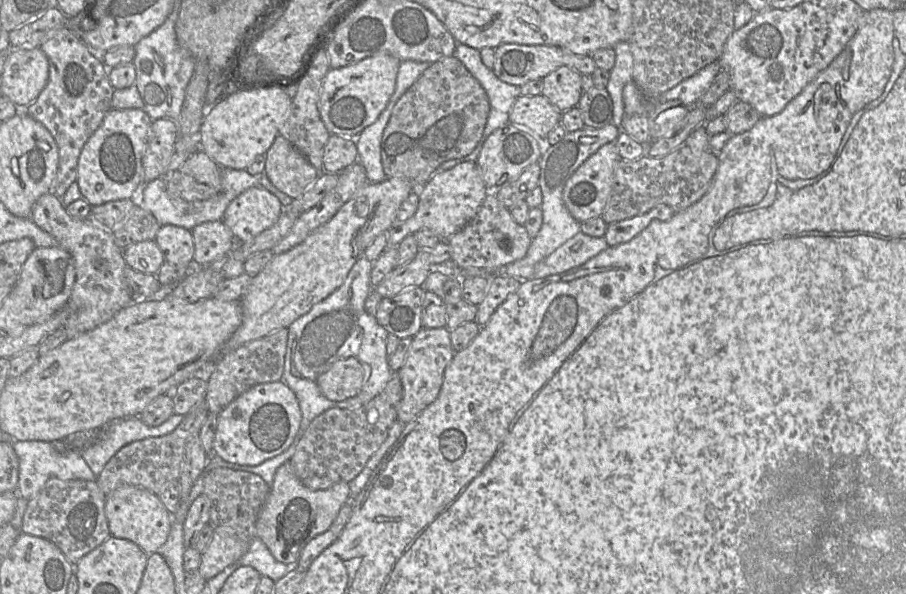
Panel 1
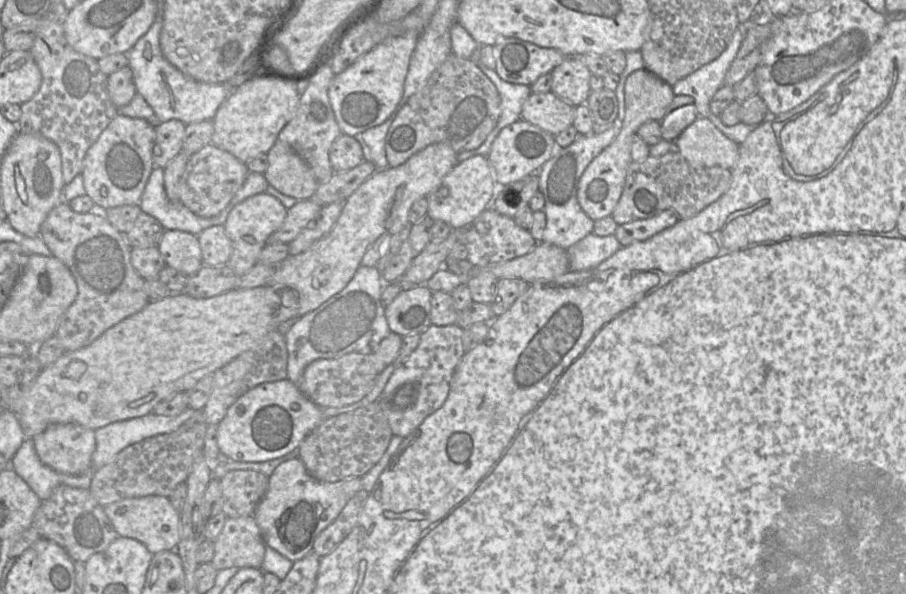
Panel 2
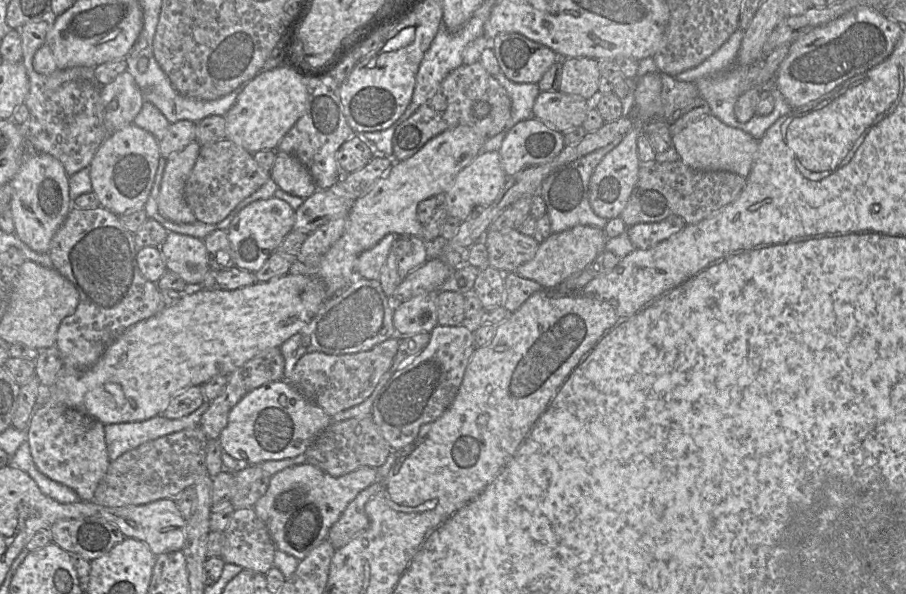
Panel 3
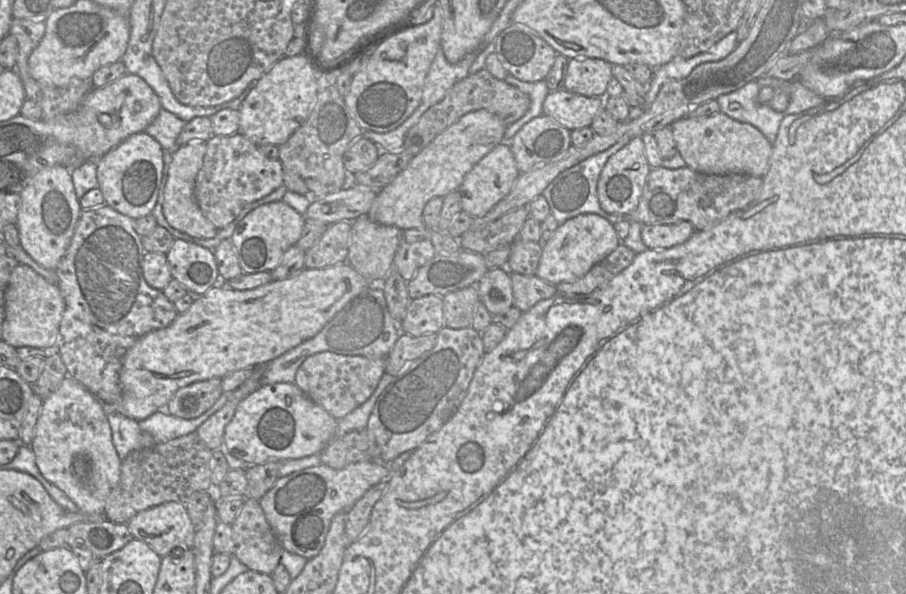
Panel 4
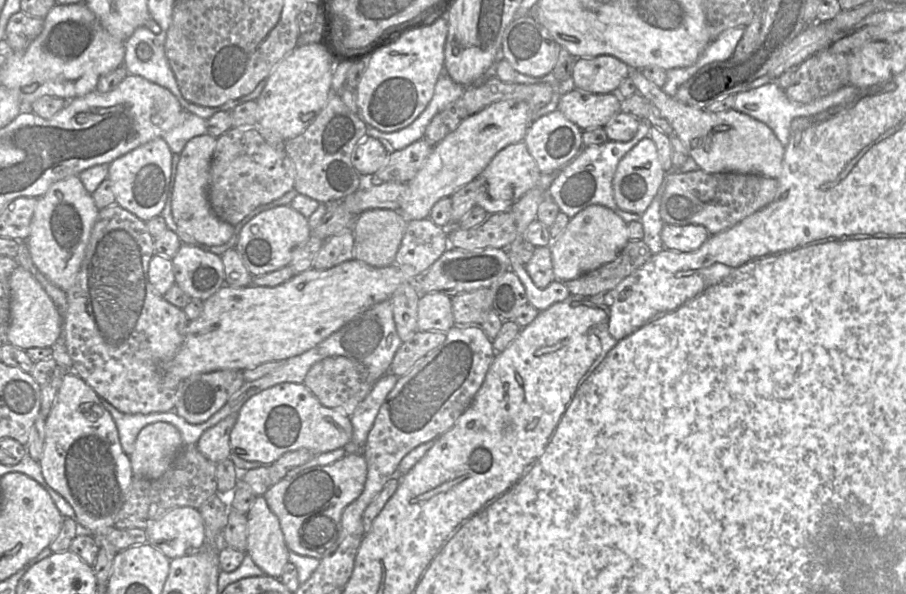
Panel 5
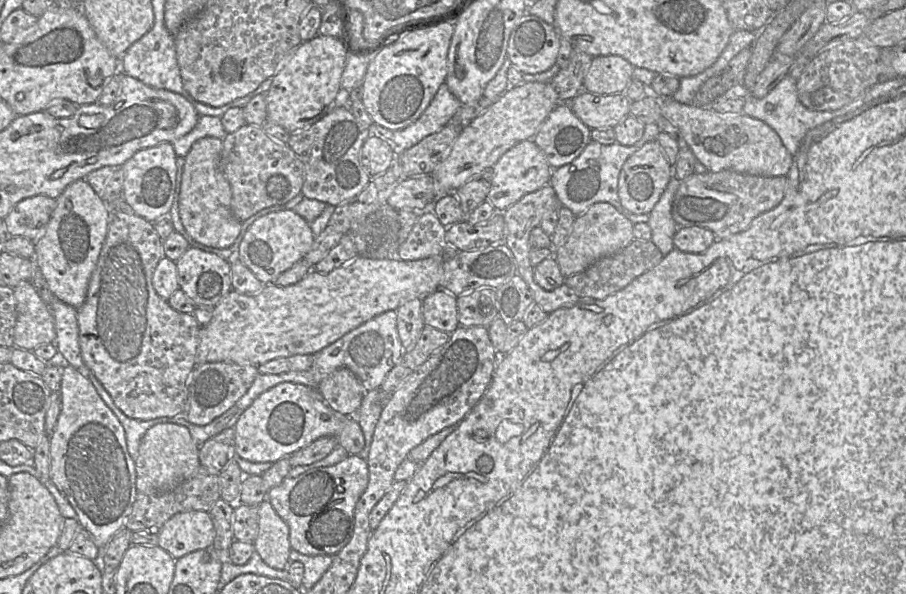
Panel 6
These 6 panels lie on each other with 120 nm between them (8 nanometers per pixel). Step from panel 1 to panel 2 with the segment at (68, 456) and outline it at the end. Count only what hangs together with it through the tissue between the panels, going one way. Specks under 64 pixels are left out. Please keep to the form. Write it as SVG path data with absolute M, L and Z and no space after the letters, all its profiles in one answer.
M26 437L10 461L11 468L30 486L41 499L50 497L60 485L89 489L95 469L81 475L69 475L55 471L39 459L32 438Z

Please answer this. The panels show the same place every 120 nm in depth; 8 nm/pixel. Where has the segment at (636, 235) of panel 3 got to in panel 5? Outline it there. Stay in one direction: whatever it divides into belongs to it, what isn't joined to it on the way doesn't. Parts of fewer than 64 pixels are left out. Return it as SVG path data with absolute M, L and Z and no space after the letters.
M664 224L661 231L664 249L681 252L691 252L698 249L709 236L709 231L699 224L685 226Z

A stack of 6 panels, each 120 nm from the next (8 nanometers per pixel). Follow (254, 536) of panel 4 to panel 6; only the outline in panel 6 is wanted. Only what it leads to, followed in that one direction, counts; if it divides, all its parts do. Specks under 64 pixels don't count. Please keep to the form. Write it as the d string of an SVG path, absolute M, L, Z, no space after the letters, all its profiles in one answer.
M268 500L258 505L259 530L253 544L255 551L272 568L284 569L291 563L289 527Z

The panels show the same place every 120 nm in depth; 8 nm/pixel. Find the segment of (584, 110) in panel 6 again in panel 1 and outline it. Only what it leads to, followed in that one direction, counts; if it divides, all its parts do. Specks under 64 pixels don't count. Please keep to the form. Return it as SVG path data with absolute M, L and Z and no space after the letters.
M542 94L519 96L510 110L509 122L546 140L554 127L561 123L562 113Z

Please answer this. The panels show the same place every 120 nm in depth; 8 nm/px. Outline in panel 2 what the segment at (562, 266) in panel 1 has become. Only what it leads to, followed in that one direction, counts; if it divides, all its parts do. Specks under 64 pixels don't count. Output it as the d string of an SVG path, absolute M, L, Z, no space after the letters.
M590 233L566 249L569 271L586 271L597 267L611 257L622 245L613 235L598 236Z

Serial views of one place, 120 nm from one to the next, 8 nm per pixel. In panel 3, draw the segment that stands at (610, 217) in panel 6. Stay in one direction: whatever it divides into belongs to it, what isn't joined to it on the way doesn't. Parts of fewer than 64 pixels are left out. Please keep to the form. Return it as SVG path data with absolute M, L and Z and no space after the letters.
M580 225L559 233L551 233L539 243L534 257L520 265L515 273L523 278L536 281L542 289L554 289L570 276L582 271L605 250L607 236L603 229Z

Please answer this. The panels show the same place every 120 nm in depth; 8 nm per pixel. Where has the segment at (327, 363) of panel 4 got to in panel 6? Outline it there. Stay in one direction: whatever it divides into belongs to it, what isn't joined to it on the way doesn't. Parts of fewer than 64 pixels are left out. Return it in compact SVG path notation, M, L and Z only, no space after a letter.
M345 367L326 375L316 390L331 409L343 415L356 413L366 393L359 379Z

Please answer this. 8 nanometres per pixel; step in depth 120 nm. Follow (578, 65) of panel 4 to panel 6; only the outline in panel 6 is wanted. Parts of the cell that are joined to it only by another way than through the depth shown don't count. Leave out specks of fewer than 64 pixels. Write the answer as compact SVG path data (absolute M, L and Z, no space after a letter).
M618 55L593 57L583 80L583 90L612 95L625 93L633 79L634 66Z

